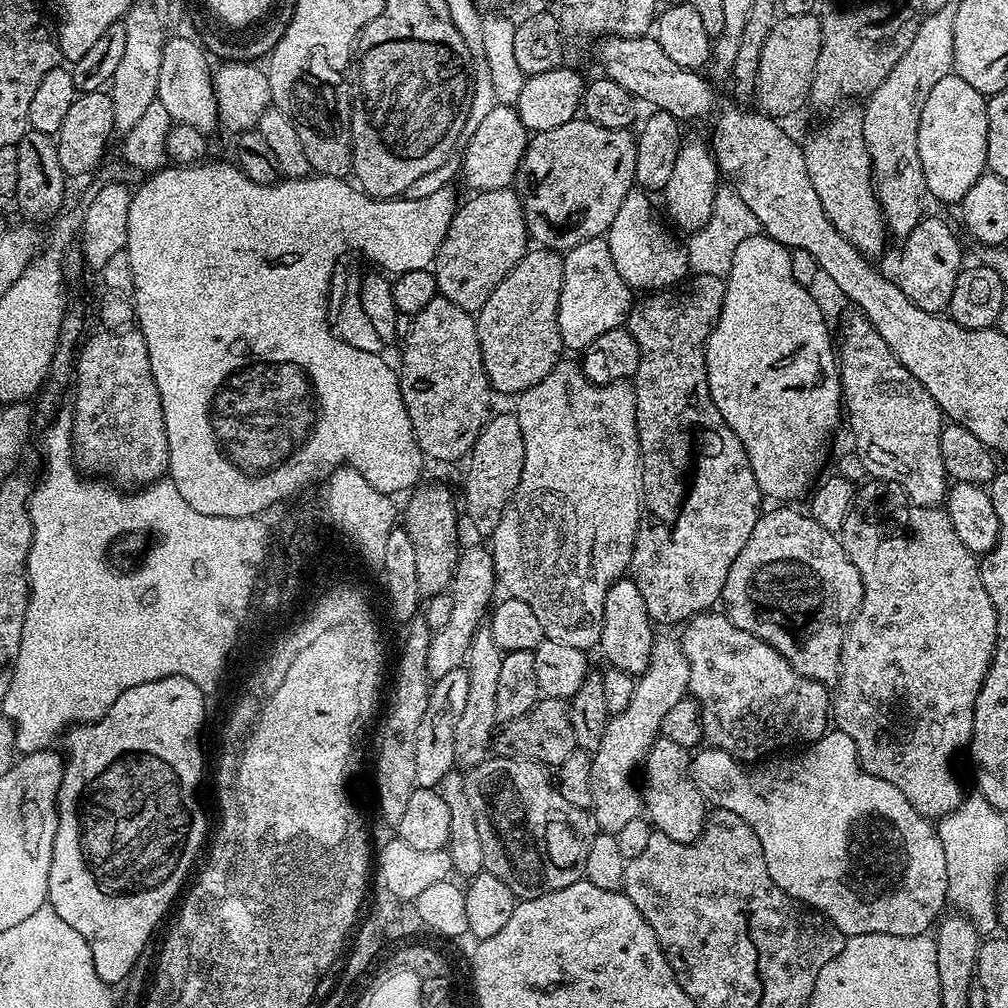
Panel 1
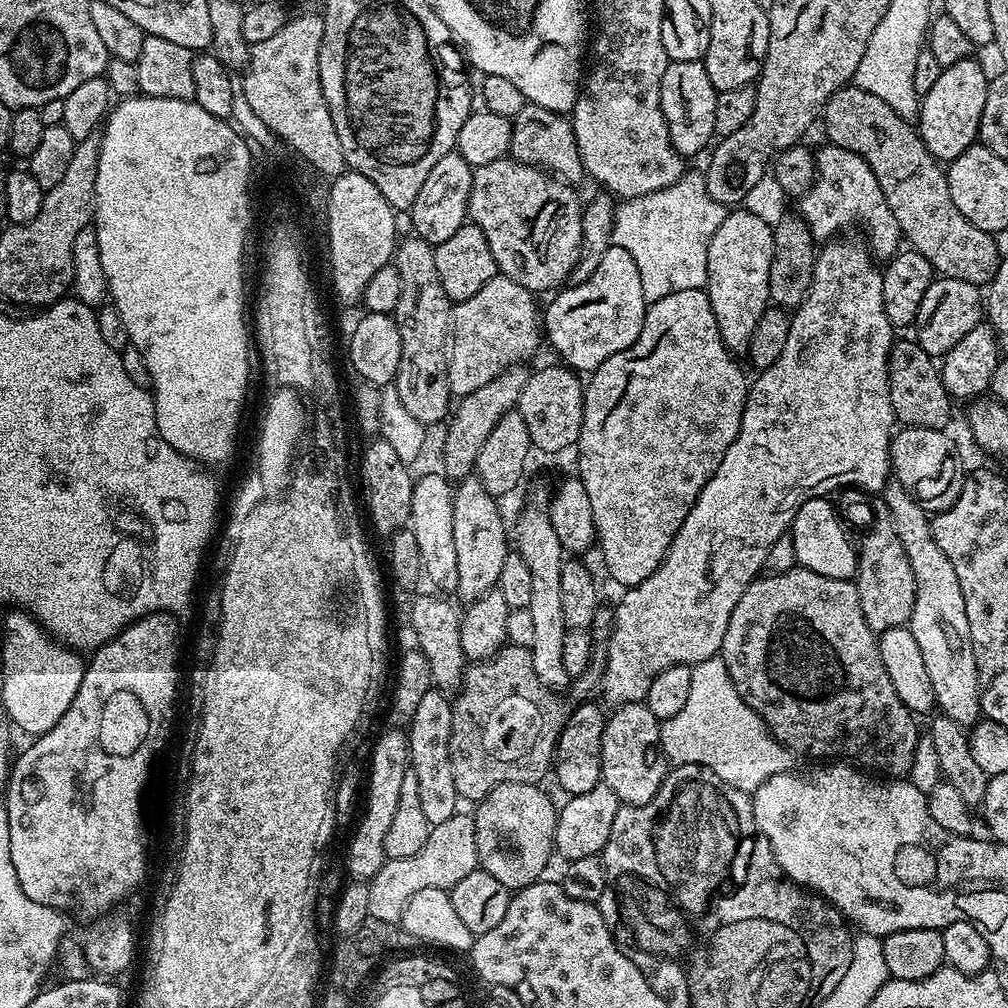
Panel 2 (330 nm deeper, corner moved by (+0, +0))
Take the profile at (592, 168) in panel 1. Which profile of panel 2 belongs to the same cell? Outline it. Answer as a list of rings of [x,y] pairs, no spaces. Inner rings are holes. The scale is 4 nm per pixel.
[[[511,158],[486,162],[486,166],[478,166],[472,169],[472,185],[470,186],[470,198],[468,199],[468,220],[478,225],[482,230],[482,234],[486,234],[486,242],[490,244],[490,254],[494,254],[497,269],[533,294],[541,294],[540,292],[546,291],[547,288],[552,288],[551,290],[559,289],[567,281],[569,273],[572,272],[580,257],[580,243],[582,242],[582,234],[578,227],[577,209],[575,212],[572,208],[556,208],[559,206],[560,200],[550,189],[544,188],[544,176],[546,177],[545,169],[538,168],[535,164],[523,164]]]

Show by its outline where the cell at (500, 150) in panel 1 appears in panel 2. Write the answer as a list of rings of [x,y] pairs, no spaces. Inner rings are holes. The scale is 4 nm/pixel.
[[[453,150],[441,158],[430,170],[426,182],[422,182],[422,190],[418,190],[418,198],[414,198],[410,209],[410,223],[413,233],[421,236],[430,245],[446,242],[468,220],[468,199],[472,185],[472,165]]]

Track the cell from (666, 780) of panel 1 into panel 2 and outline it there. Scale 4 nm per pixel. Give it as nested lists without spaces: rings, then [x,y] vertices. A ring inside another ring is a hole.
[[[647,703],[622,704],[607,717],[602,730],[602,774],[601,781],[614,794],[618,794],[621,805],[645,804],[658,794],[665,776],[670,771],[669,761],[660,750],[661,721],[650,714]]]

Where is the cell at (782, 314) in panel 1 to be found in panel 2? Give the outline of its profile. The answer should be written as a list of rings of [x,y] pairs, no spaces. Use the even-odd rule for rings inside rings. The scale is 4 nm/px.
[[[732,210],[725,215],[722,226],[714,230],[708,251],[708,283],[706,291],[722,342],[733,354],[748,351],[750,334],[758,326],[758,318],[770,307],[768,296],[768,271],[771,254],[773,225],[767,224],[757,215],[743,210]]]

